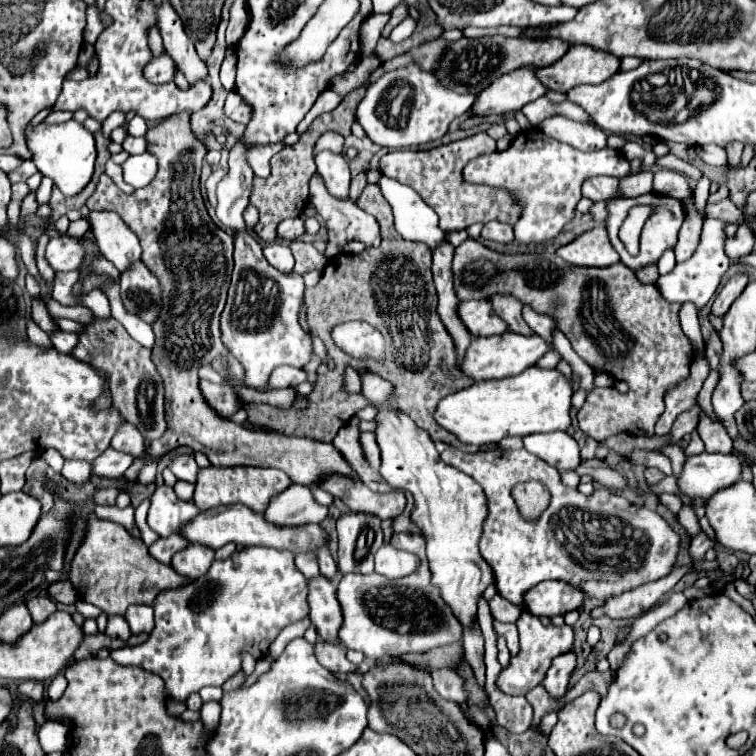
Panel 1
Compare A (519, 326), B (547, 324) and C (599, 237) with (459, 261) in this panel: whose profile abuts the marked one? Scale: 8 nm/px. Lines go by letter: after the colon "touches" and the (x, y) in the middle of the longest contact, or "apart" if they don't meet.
A: touches (508, 294)
B: touches (543, 313)
C: touches (583, 265)

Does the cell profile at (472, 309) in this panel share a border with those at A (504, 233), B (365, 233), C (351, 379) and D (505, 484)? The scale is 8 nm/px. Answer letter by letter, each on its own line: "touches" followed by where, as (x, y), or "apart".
A: apart
B: apart
C: apart
D: apart

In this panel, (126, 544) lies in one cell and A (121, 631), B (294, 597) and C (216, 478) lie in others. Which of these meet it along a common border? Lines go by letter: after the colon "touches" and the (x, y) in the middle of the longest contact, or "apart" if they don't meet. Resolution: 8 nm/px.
A: touches (116, 614)
B: touches (168, 588)
C: apart

